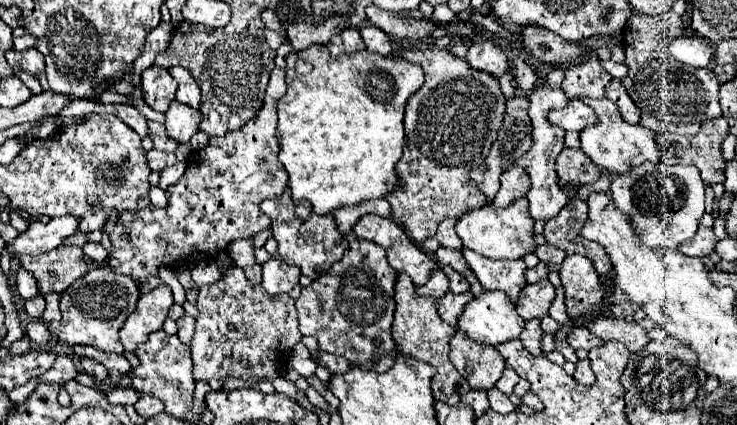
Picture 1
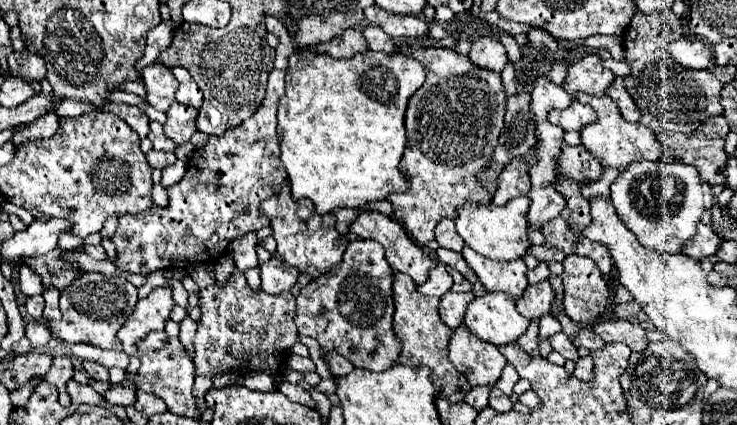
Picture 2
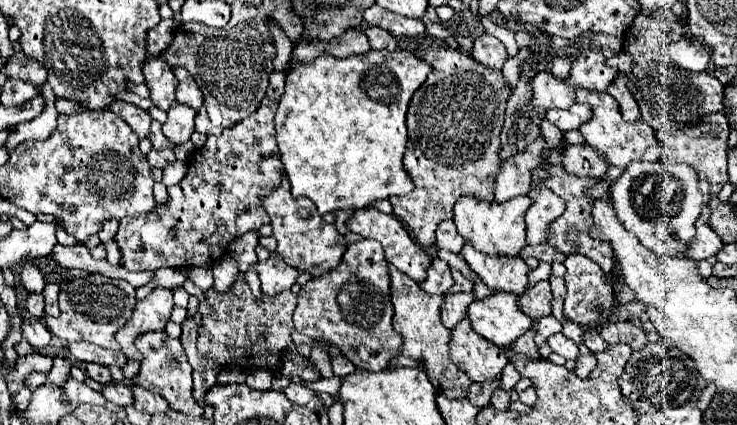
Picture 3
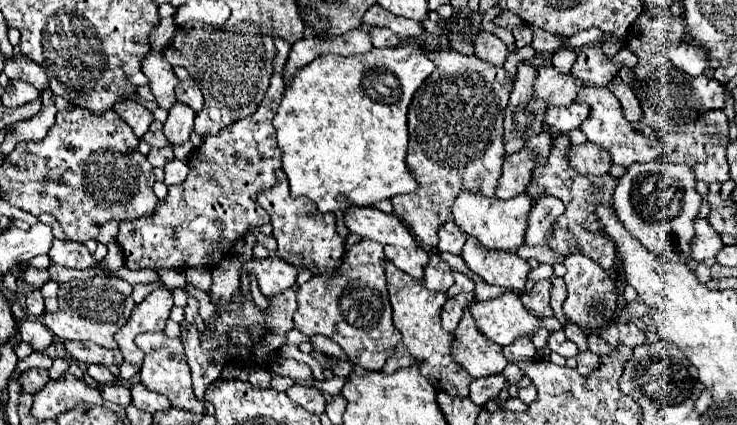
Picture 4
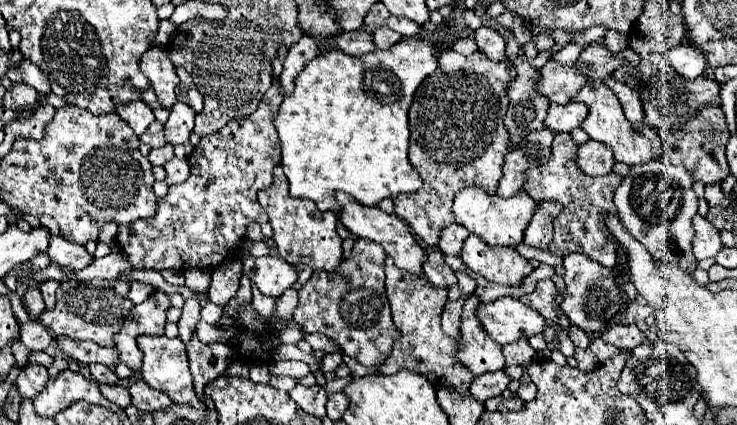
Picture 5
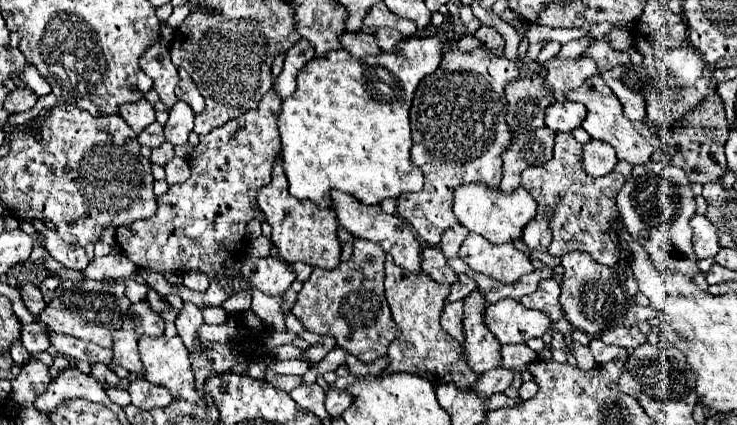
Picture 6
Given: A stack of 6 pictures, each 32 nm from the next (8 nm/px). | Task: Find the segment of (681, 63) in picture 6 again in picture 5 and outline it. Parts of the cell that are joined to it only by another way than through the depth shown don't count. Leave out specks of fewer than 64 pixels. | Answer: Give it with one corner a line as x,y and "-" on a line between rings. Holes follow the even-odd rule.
684,44
684,46
672,48
668,52
668,60
670,60
672,68
676,70
676,74
680,74
688,82
696,80
706,68
706,60
704,60
702,50
698,50
692,44

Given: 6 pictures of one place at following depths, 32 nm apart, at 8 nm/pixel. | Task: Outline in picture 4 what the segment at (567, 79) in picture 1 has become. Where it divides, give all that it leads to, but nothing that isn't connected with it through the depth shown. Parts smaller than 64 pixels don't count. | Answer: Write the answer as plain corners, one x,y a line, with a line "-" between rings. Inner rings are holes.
600,44
584,46
572,66
574,76
582,78
584,84
594,84
594,86
606,86
618,70
620,64
612,62
612,58
604,54

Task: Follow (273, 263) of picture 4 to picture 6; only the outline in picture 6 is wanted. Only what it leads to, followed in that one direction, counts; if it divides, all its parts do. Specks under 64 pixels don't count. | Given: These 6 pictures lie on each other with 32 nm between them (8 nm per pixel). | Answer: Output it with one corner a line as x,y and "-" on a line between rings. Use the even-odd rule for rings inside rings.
244,256
240,274
250,282
252,288
262,290
268,296
282,296
296,276
288,270
286,262
270,256
270,258
254,258

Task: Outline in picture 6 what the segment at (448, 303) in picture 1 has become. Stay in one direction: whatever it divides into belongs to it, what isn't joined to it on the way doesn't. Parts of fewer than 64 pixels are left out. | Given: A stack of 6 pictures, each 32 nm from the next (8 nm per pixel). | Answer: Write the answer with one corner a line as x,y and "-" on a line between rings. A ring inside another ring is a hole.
462,300
446,304
442,310
442,326
452,338
456,338
464,346
464,328
462,328

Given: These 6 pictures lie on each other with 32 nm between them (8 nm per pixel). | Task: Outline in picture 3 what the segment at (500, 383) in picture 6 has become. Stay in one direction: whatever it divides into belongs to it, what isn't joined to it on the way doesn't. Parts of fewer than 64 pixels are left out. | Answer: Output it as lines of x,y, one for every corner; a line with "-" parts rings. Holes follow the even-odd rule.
494,378
494,380
486,380
486,382
474,382
470,386
470,394
468,394
468,400
472,404
476,404
478,408
484,408
490,404
490,398
492,394
500,388
500,378

